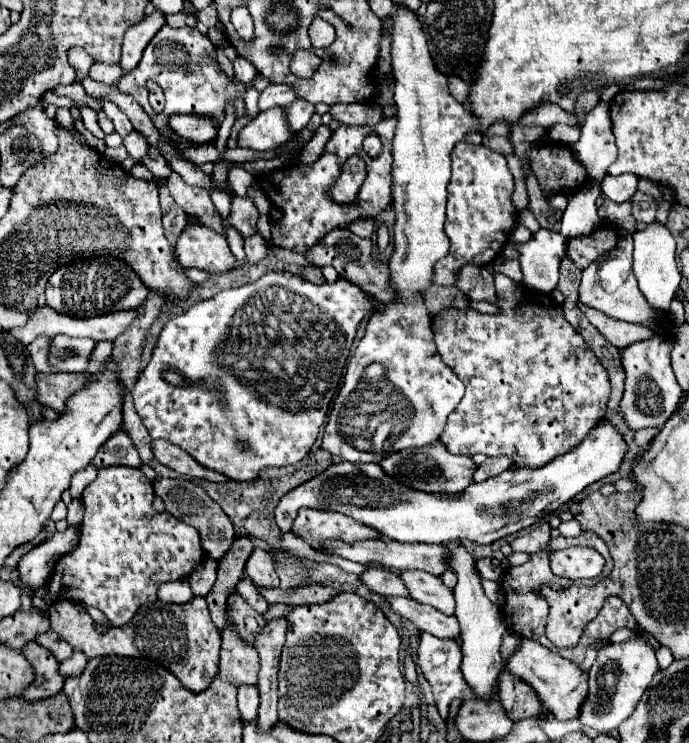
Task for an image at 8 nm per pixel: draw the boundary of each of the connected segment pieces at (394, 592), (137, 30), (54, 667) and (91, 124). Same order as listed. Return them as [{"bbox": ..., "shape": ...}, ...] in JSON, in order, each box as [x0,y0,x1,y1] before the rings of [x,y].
[{"bbox":[360,567,410,597],"shape":[[[388,567],[368,569],[360,579],[366,587],[384,597],[410,597],[408,587],[404,585],[404,581],[400,581],[400,575],[390,571]]]},{"bbox":[122,11,166,73],"shape":[[[154,11],[152,15],[146,15],[138,25],[132,25],[126,35],[124,35],[124,45],[122,45],[122,69],[124,73],[132,71],[138,61],[142,59],[142,53],[150,39],[160,31],[160,27],[166,23],[166,15],[162,11]]]},{"bbox":[22,643,64,701],"shape":[[[28,643],[24,647],[24,655],[36,671],[36,681],[28,687],[22,699],[40,701],[40,699],[52,697],[54,693],[60,693],[64,685],[64,677],[60,677],[58,673],[60,663],[56,661],[56,657],[48,649],[40,647],[38,643]]]},{"bbox":[81,107,104,139],"shape":[[[84,107],[81,110],[81,118],[84,126],[93,133],[97,138],[103,139],[104,132],[100,129],[97,119],[97,112],[89,107]]]}]

